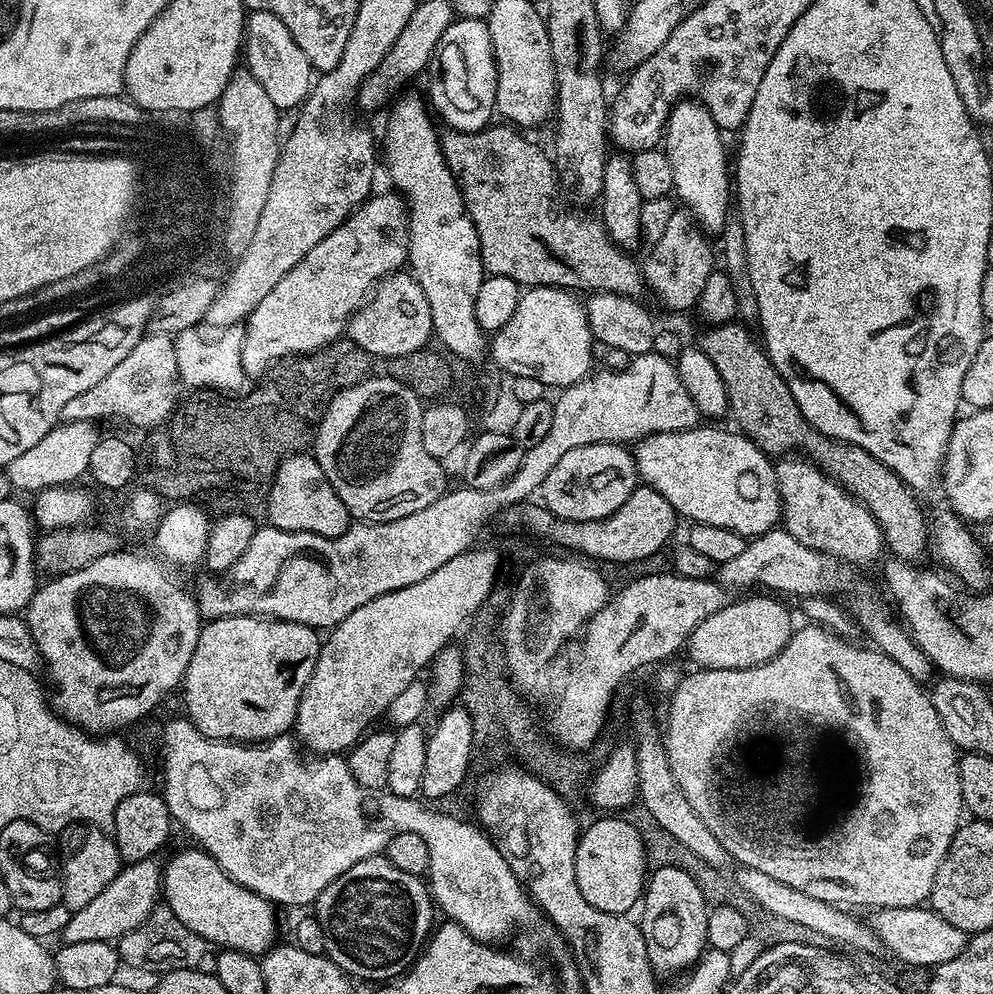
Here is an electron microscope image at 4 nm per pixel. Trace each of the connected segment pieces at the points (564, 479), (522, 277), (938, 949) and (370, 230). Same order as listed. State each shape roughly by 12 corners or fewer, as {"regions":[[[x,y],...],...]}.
{"regions":[[[623,445],[575,447],[540,498],[564,520],[601,520],[637,486]],[[515,127],[443,133],[485,273],[640,298]],[[931,907],[882,908],[870,927],[916,970],[958,958],[969,937]],[[369,196],[254,306],[245,377],[345,335],[408,258],[408,205]]]}

